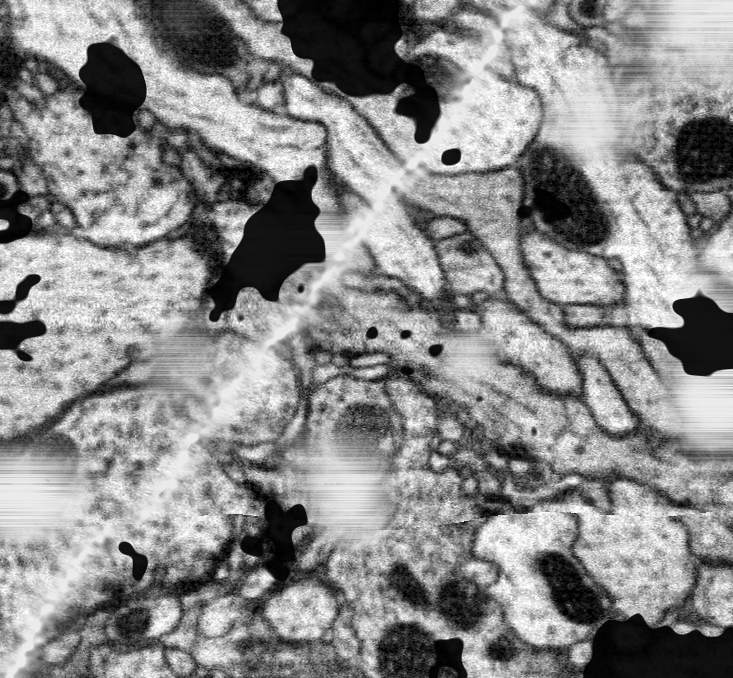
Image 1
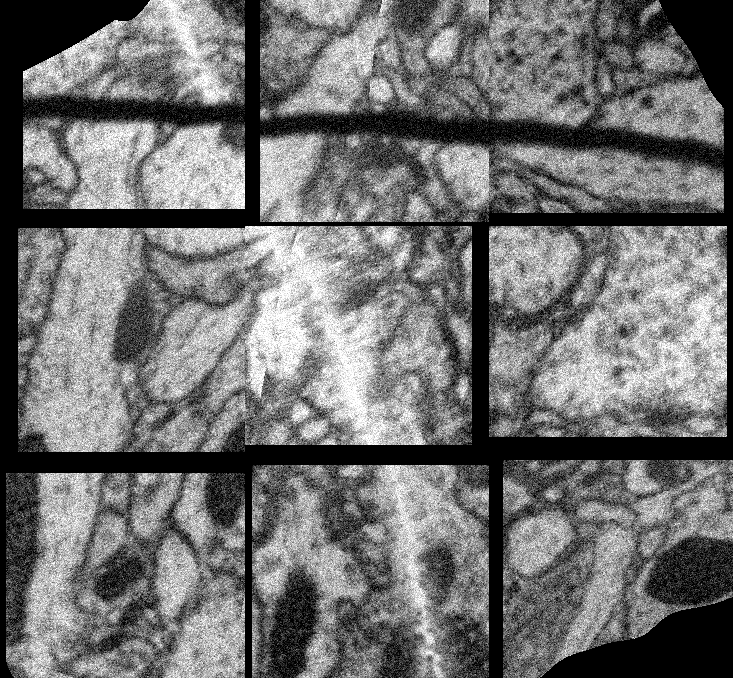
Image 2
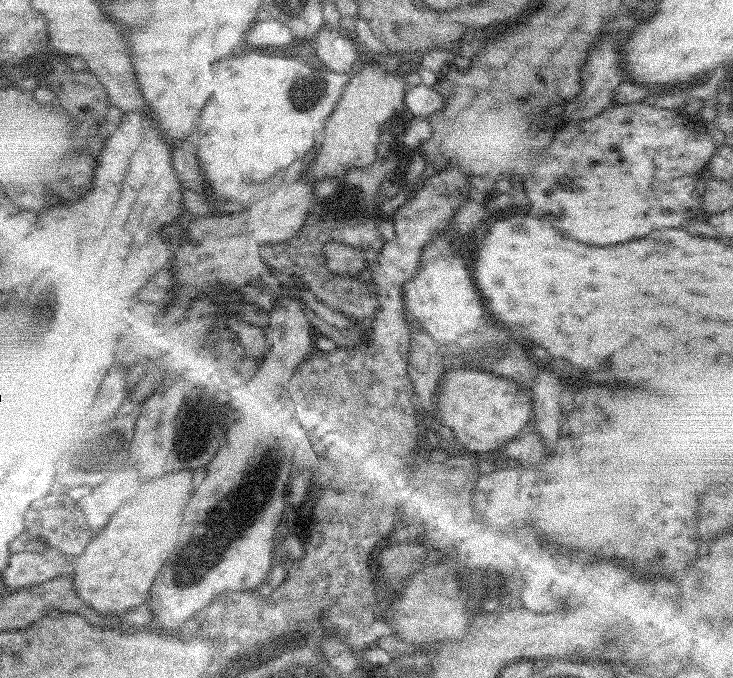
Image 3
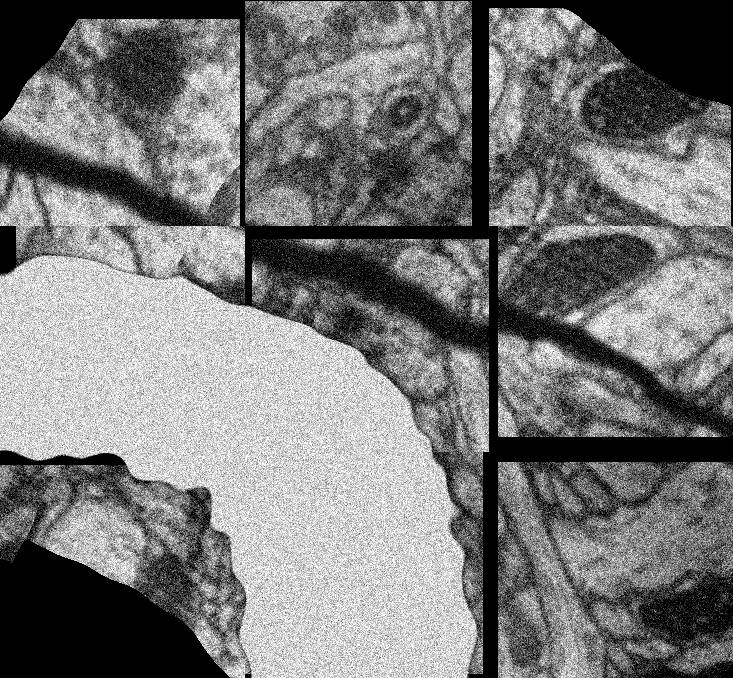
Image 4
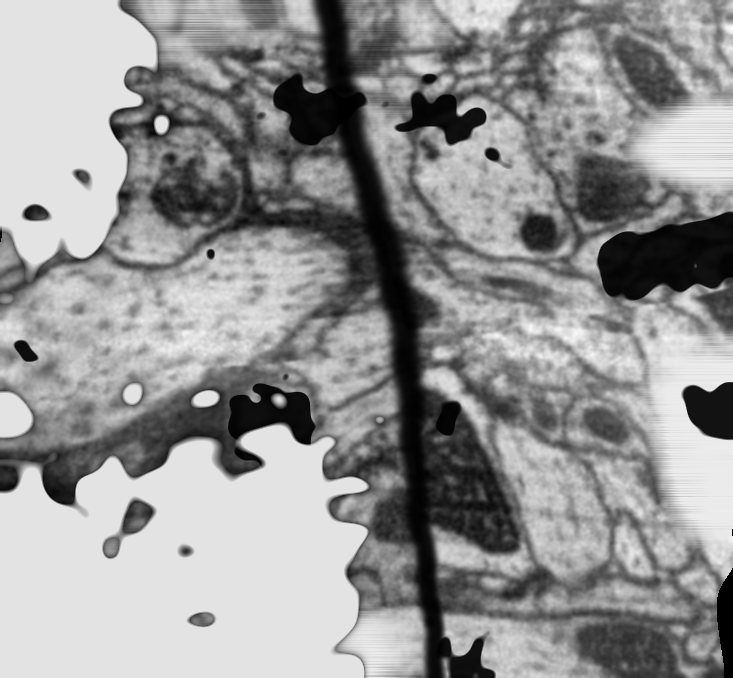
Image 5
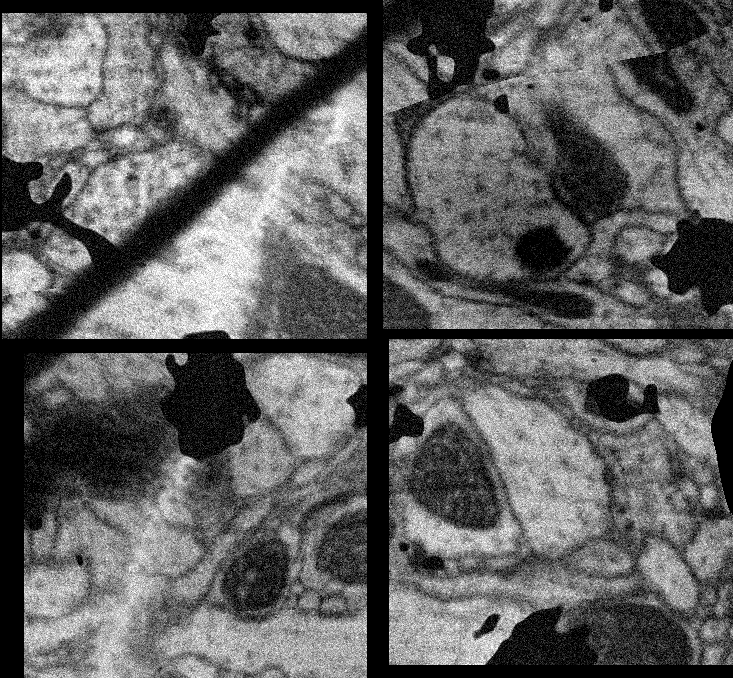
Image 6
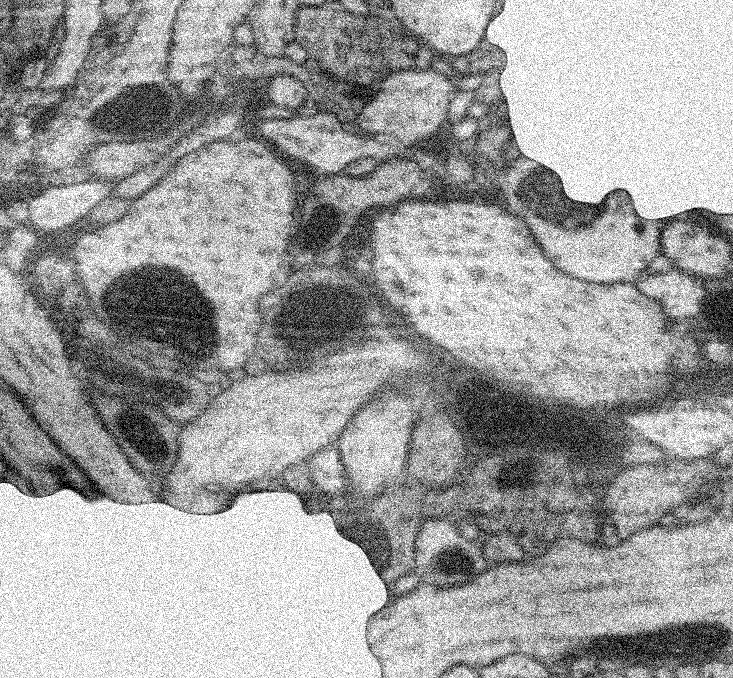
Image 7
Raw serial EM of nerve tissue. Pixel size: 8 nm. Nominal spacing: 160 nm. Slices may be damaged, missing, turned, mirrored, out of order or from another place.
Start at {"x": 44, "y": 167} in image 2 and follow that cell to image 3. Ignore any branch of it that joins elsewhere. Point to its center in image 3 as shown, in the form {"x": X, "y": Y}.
{"x": 77, "y": 30}

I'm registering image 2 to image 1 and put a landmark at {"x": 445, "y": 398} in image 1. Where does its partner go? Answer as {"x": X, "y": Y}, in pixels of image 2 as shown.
{"x": 302, "y": 387}

